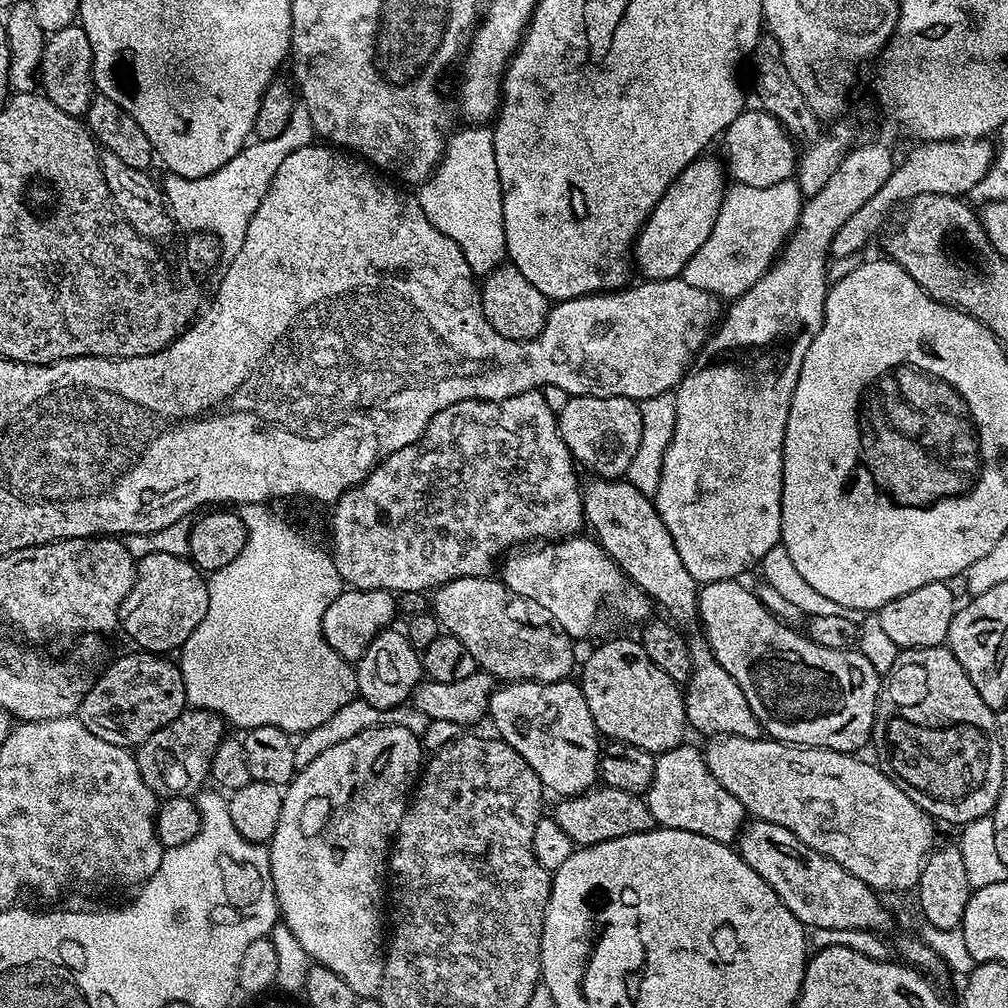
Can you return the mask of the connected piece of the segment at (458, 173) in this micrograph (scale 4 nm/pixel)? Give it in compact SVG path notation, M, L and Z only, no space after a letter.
M464 126L461 132L453 131L446 141L440 165L418 188L426 218L462 250L473 274L493 272L505 263L503 197L498 162L494 162L492 128L488 126Z

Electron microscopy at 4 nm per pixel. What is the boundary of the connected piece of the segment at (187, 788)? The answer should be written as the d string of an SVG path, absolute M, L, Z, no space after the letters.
M188 706L178 714L178 718L174 718L174 722L166 722L166 726L162 726L162 730L154 730L154 734L150 734L150 738L146 738L146 742L138 745L134 752L136 765L146 786L150 786L150 790L154 790L157 797L160 798L195 797L205 787L204 779L206 781L209 779L215 751L218 750L219 744L226 739L224 728L226 729L226 721L219 712Z

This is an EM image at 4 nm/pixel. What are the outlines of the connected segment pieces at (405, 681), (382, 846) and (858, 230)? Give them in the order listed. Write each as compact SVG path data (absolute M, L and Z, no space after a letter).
M389 626L379 632L366 646L360 660L355 661L359 699L370 702L375 708L399 709L400 704L407 705L416 687L422 683L422 656L404 637L403 631Z
M397 722L394 724L381 724L379 728L371 728L366 730L362 734L354 734L354 738L346 738L346 742L338 742L338 746L330 746L330 750L325 750L323 754L318 754L318 758L314 758L314 762L310 762L305 768L299 769L296 775L292 777L292 781L283 789L284 801L282 802L282 814L278 814L278 830L274 830L272 839L270 841L270 847L268 853L270 854L270 870L272 871L272 877L274 878L274 890L276 891L276 905L280 907L279 919L290 930L294 930L294 935L298 937L298 942L302 942L302 950L306 950L309 961L326 966L326 970L334 970L334 974L338 974L338 978L342 978L342 982L346 982L346 986L350 986L350 990L354 990L354 994L357 998L376 998L380 995L380 987L382 986L382 974L384 973L384 952L382 951L382 945L386 940L386 869L388 866L388 858L390 855L390 849L392 847L392 841L396 839L396 831L398 826L402 822L402 818L406 814L408 809L408 802L410 799L410 793L415 789L420 774L422 771L422 756L420 760L420 754L422 755L422 740L419 735L416 736L408 728L403 728L403 723Z
M987 139L979 140L933 140L931 142L917 143L917 148L905 158L904 161L897 163L893 167L890 178L842 226L838 229L838 234L834 234L831 255L838 259L844 259L848 254L864 252L867 249L868 239L881 231L880 223L884 220L884 211L891 206L895 200L907 202L920 192L930 194L946 194L947 196L963 197L971 193L972 187L987 174L992 167L994 148L988 145Z

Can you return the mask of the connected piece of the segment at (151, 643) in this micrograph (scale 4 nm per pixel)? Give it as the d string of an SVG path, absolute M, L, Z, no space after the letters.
M146 554L138 560L130 594L120 607L119 631L133 640L137 649L172 654L184 647L198 622L206 618L208 582L191 559L174 554Z

